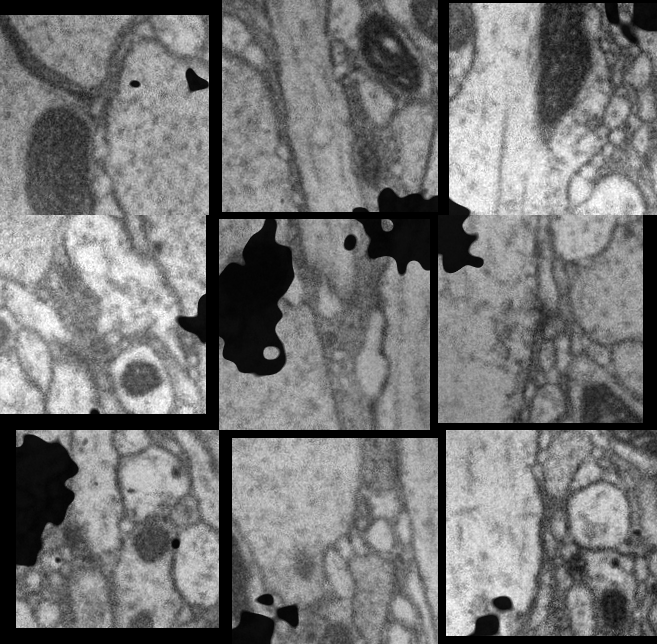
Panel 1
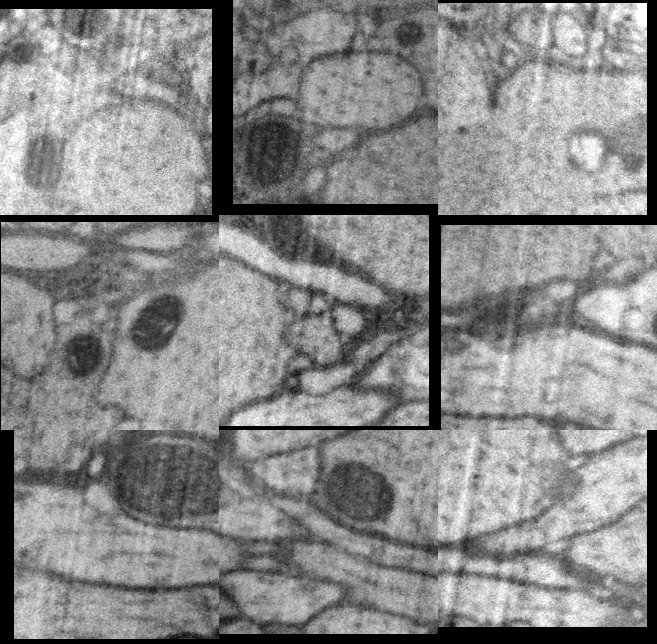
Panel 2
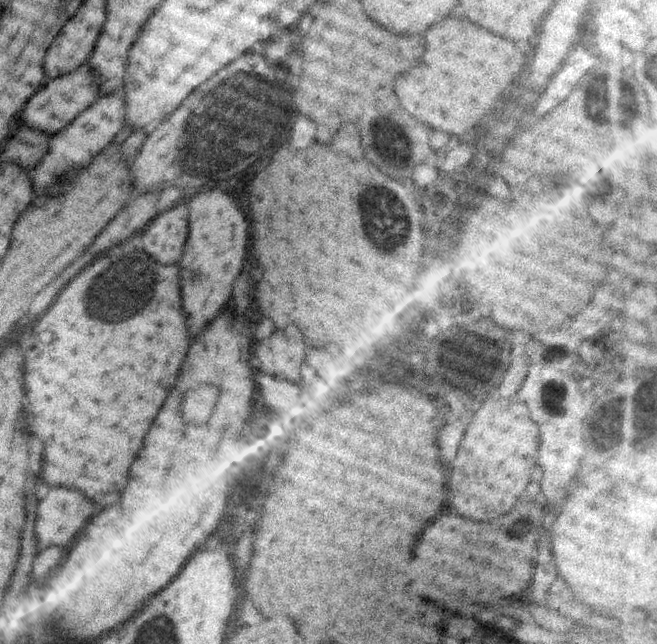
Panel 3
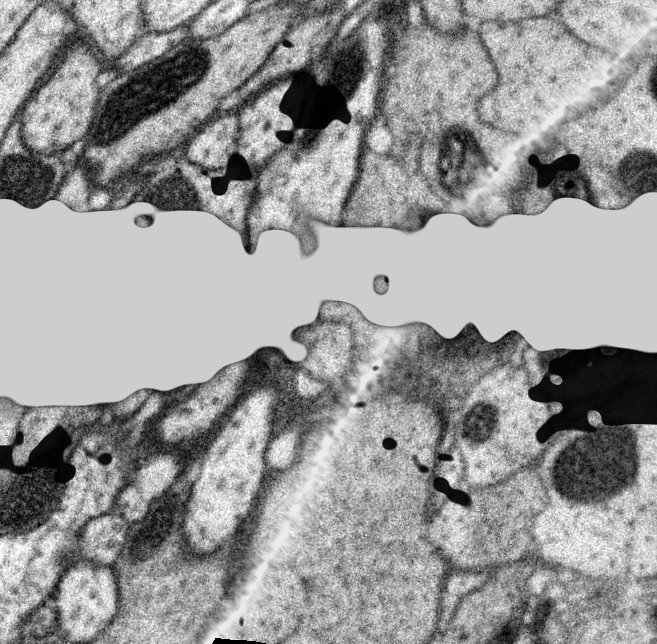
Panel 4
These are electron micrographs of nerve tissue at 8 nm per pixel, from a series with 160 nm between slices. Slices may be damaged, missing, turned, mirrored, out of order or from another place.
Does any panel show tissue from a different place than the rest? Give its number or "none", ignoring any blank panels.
1

